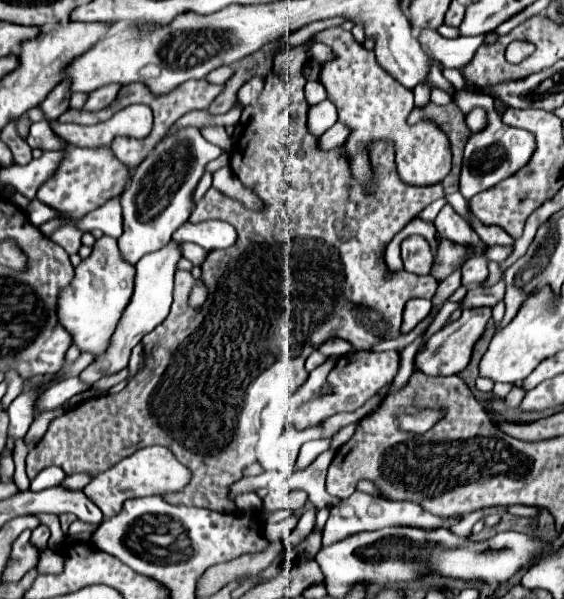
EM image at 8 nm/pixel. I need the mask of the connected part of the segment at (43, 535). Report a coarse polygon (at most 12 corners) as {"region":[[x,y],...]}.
{"region":[[38,525],[32,533],[32,543],[38,549],[46,549],[48,527]]}

